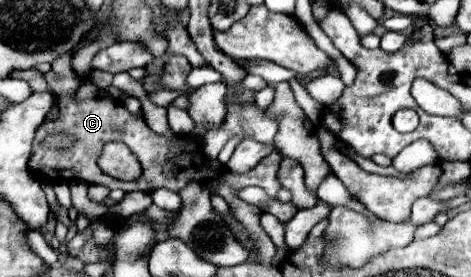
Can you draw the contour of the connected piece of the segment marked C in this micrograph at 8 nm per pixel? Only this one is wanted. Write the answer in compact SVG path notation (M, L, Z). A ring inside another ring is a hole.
M64 53L62 57L58 57L52 63L52 71L46 73L46 81L50 85L50 93L54 95L54 107L50 109L50 113L46 115L46 121L38 127L36 131L36 139L34 139L34 147L32 147L32 157L30 157L30 169L50 181L62 181L62 179L84 179L92 185L106 185L108 189L122 189L122 191L144 191L144 193L152 193L160 187L170 189L174 193L178 193L180 189L184 189L190 181L224 181L224 185L232 185L232 189L236 189L236 193L248 185L256 185L260 189L266 191L266 195L270 199L276 199L278 191L280 191L280 181L278 181L278 167L282 161L282 153L274 151L268 157L264 157L252 171L248 173L232 173L228 169L220 169L214 171L208 165L208 159L202 155L204 151L200 149L200 139L190 137L190 135L180 135L180 155L170 157L170 149L172 149L172 141L164 135L154 133L142 115L132 115L124 105L116 105L116 101L112 99L104 99L104 97L94 97L94 99L86 99L86 101L74 101L72 95L80 85L80 79L74 75L72 65L70 65L72 53ZM52 133L68 133L74 137L74 147L72 153L70 149L66 151L54 151L54 149L46 149L42 147L44 139ZM106 141L122 141L126 143L134 155L138 157L140 165L142 165L142 175L136 181L120 181L114 179L106 173L100 171L100 167L96 165L96 159L100 155L100 149Z

